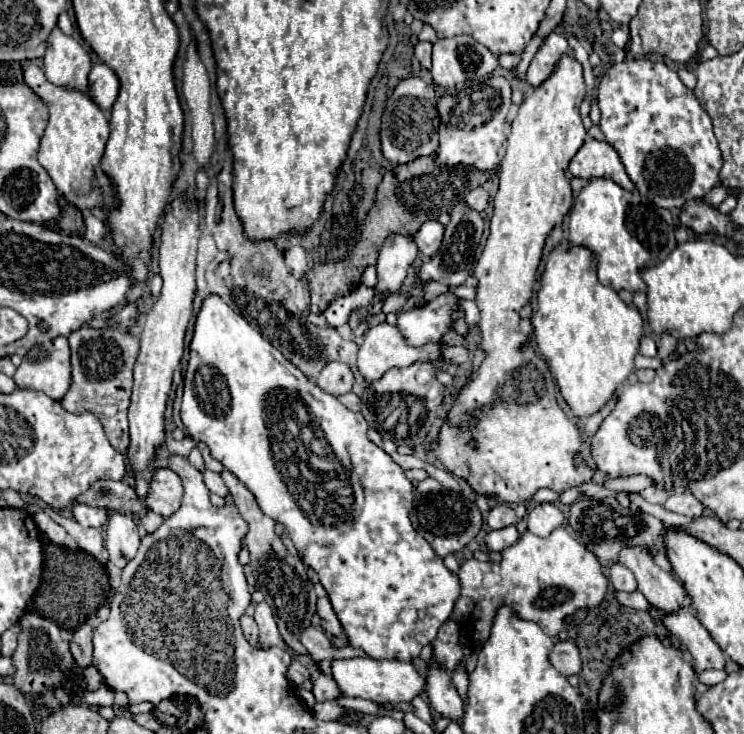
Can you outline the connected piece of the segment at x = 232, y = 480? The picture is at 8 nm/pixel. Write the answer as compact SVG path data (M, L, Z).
M222 470L222 480L230 490L230 496L238 508L238 512L242 514L242 518L248 522L248 532L244 536L244 544L250 552L250 566L254 568L254 578L256 578L256 590L260 590L266 596L266 602L272 606L274 614L276 614L276 622L278 622L278 630L284 638L284 642L298 652L302 648L298 636L300 630L304 630L304 626L310 626L312 614L316 612L316 592L312 582L306 576L306 566L302 564L300 558L294 558L288 554L286 546L282 544L280 536L274 532L274 520L268 518L256 504L254 494L230 472L230 470Z

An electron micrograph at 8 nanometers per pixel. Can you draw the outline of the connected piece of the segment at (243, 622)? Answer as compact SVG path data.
M242 616L240 618L240 626L242 626L242 630L244 630L244 638L252 644L252 646L256 646L258 644L258 628L256 628L256 622L254 622L254 618L250 618L250 616Z

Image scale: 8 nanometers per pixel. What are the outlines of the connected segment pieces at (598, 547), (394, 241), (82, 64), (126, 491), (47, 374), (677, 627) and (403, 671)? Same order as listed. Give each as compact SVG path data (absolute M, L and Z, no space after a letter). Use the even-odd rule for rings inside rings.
M582 496L578 502L570 506L570 522L568 528L576 538L580 538L588 550L592 550L600 562L616 562L616 554L624 546L640 546L640 548L652 548L652 550L662 550L662 530L664 524L662 520L644 514L644 512L630 512L630 508L622 506L616 498L606 498L606 500L590 500Z
M390 234L380 248L380 258L378 258L378 284L376 290L382 294L390 292L400 292L402 282L406 278L408 266L414 262L418 254L414 238L406 234Z
M58 26L48 36L48 48L44 56L44 72L52 84L78 88L88 92L88 74L92 68L90 54L82 44L64 34Z
M100 480L94 482L90 486L88 492L80 494L78 498L84 498L84 502L96 502L96 506L104 506L106 510L114 510L114 512L132 512L142 528L152 534L160 524L162 524L162 516L146 510L140 500L136 498L136 494L132 494L132 486L126 482L116 482L116 480Z
M64 336L28 350L28 358L18 366L14 382L18 388L44 392L52 400L62 400L72 384L70 348ZM48 352L48 356L40 356Z
M680 608L678 612L664 614L662 624L692 654L696 672L710 668L724 668L726 664L724 652L712 640L708 630L700 624L700 620L696 618L696 614L692 614L690 608Z
M336 658L332 660L332 678L344 696L368 698L374 702L410 702L424 690L424 676L402 660L374 660L374 658Z

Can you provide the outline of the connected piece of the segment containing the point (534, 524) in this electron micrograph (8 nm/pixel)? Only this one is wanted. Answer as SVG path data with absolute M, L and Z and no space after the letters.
M538 504L528 514L528 530L536 536L548 536L552 530L564 524L564 514L556 504Z

